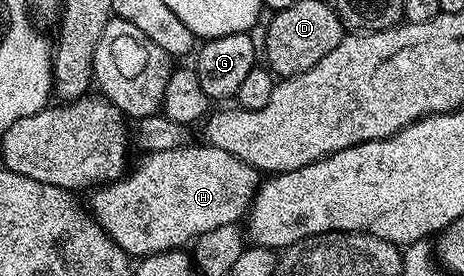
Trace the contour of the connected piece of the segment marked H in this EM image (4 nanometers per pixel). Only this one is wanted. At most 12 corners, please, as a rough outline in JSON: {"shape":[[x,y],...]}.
{"shape":[[225,149],[144,154],[90,192],[128,257],[186,248],[251,210]]}

